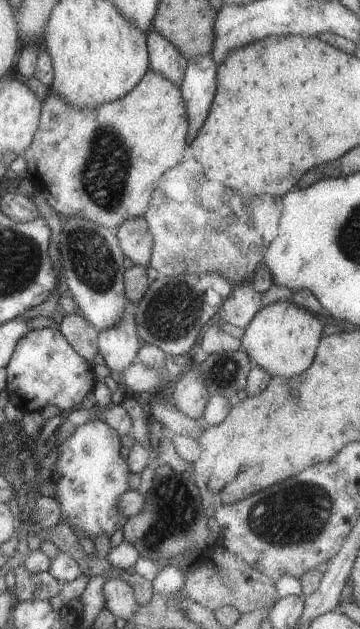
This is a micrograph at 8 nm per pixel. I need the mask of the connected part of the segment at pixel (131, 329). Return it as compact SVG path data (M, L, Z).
M125 312L115 326L98 330L96 340L105 367L115 377L123 372L125 366L133 363L135 354L143 344L137 335L134 316Z

